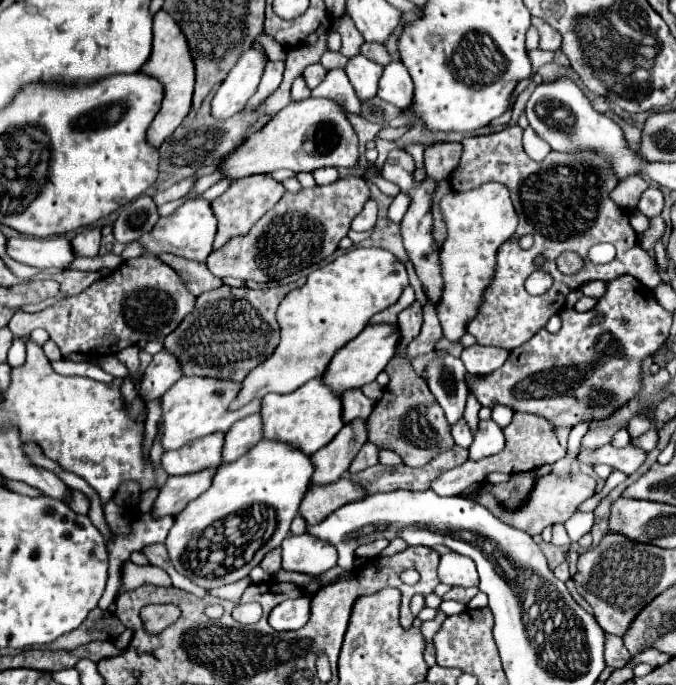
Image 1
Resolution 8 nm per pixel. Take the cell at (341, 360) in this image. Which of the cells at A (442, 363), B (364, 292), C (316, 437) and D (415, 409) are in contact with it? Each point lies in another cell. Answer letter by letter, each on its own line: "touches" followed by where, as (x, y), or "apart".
A: apart
B: touches (342, 347)
C: touches (329, 386)
D: touches (397, 346)

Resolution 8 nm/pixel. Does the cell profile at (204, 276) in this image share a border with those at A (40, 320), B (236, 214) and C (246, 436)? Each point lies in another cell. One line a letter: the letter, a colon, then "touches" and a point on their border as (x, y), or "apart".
A: touches (178, 274)
B: apart
C: apart

